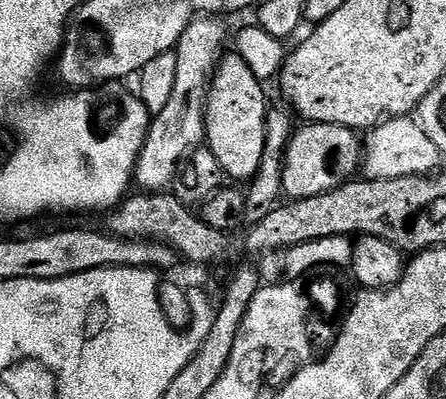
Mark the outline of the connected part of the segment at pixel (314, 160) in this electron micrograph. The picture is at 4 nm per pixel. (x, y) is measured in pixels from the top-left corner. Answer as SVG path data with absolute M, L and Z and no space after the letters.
M321 122L301 127L293 133L284 161L284 194L292 200L330 192L349 181L362 166L362 138L357 131Z

